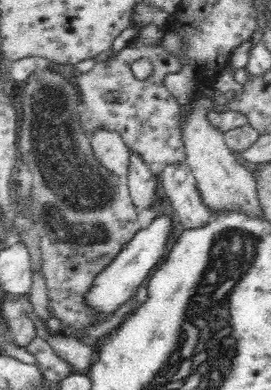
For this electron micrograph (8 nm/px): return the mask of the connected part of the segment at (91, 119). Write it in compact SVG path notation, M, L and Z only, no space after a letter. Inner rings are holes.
M133 41L117 57L97 62L89 73L75 76L82 99L83 128L87 133L93 133L101 126L118 131L127 147L141 154L156 177L160 177L166 163L184 162L185 159L177 116L178 102L165 87L164 81L167 75L179 73L181 66L158 46L159 43L143 47ZM140 59L148 59L153 64L153 75L145 80L136 79L131 74L132 65Z

